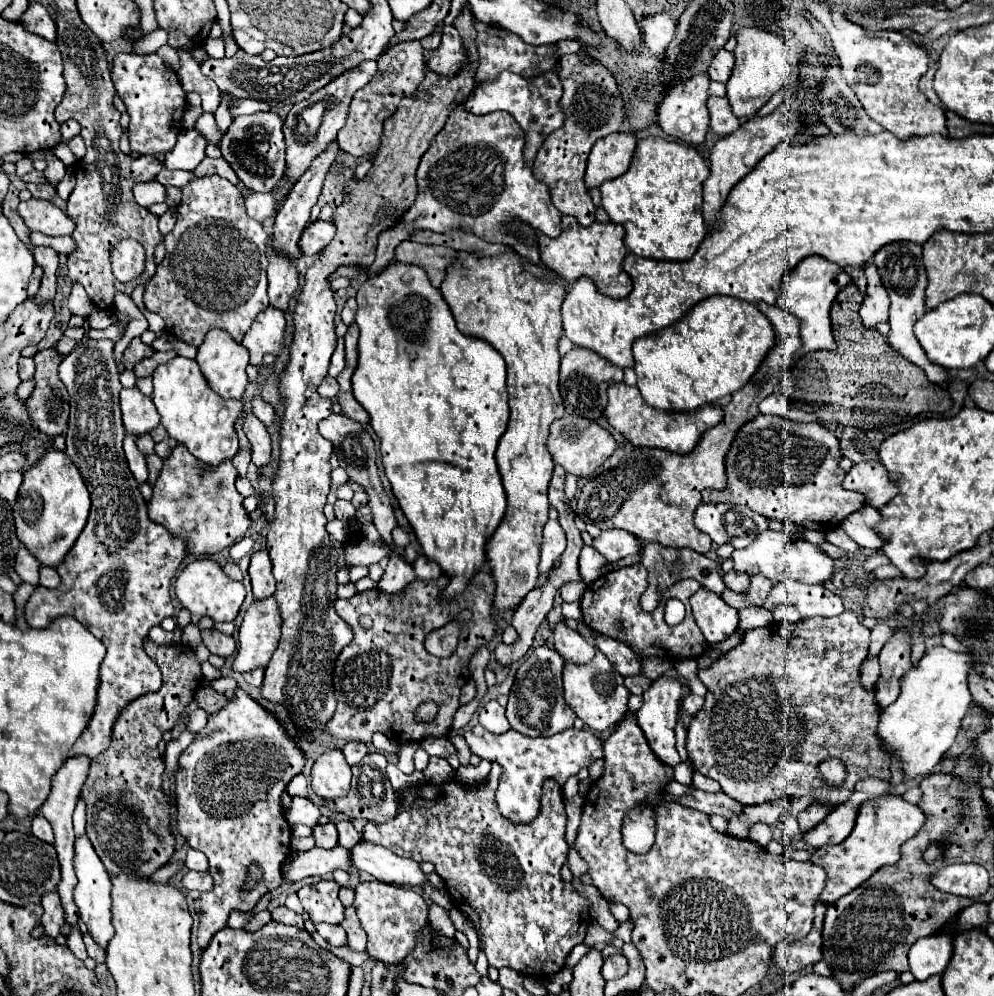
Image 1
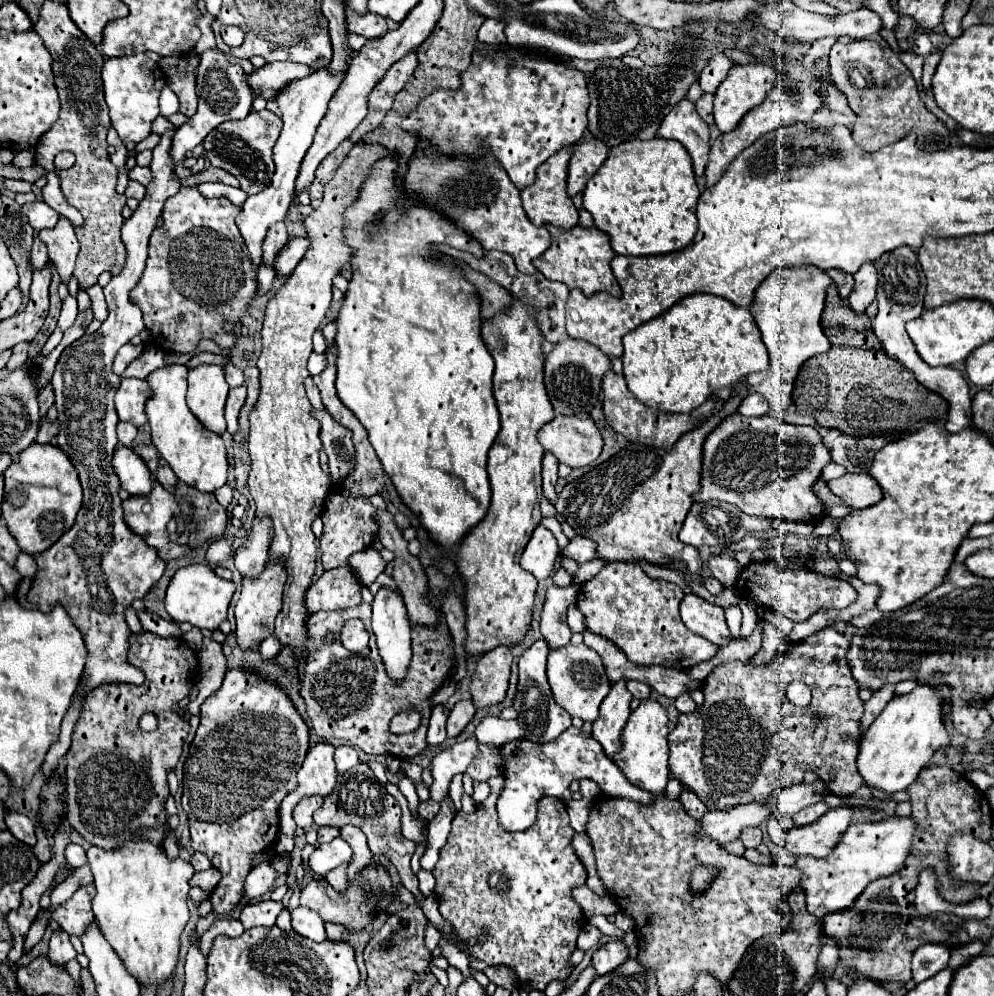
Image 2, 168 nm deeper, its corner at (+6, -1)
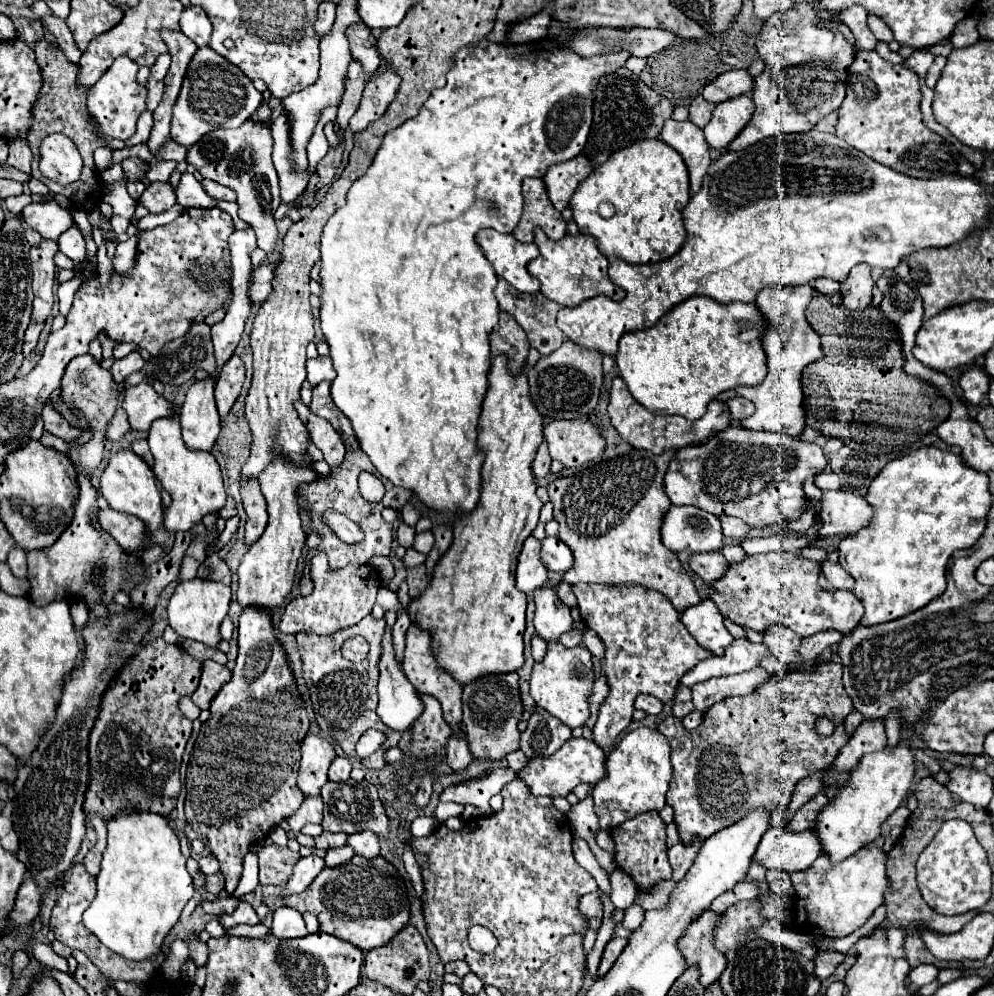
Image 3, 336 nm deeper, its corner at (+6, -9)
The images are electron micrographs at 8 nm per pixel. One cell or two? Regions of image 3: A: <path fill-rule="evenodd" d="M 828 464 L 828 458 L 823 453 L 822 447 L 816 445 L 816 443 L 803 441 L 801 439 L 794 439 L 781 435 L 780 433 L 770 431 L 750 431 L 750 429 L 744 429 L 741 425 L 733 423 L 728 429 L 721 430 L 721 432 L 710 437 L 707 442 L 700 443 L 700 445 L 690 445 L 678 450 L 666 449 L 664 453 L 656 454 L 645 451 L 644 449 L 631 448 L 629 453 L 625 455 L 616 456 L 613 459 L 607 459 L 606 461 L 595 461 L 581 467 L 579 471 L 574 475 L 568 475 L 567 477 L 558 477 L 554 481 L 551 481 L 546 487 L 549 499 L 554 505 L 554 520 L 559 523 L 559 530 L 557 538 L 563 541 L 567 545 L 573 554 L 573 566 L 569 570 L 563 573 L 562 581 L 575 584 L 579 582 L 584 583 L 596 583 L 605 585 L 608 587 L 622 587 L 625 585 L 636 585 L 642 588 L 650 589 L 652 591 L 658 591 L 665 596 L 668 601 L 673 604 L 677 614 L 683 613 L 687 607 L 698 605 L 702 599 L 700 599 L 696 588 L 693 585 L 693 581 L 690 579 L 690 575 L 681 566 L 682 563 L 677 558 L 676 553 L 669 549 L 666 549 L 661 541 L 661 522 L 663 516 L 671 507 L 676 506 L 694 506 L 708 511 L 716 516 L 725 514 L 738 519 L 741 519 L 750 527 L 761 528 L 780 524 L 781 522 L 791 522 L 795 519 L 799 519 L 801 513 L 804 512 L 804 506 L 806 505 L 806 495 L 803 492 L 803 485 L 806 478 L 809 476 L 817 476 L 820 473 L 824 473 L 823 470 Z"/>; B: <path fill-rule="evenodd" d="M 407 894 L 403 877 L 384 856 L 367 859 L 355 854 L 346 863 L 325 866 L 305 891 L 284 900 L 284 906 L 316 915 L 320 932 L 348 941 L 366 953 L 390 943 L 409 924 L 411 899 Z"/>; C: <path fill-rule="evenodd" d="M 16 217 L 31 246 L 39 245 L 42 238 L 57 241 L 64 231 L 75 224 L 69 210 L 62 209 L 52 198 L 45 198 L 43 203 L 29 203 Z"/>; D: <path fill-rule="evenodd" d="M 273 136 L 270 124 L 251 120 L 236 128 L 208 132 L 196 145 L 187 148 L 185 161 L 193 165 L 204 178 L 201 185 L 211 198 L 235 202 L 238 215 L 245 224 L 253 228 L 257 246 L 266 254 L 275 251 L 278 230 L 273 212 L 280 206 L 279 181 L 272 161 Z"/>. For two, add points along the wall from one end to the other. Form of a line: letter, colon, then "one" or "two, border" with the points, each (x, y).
A: two, border (676, 450), (668, 462), (663, 478), (664, 493), (672, 504)
B: one
C: two, border (22, 214), (24, 220), (41, 238)
D: two, border (204, 178), (229, 187), (235, 194), (236, 200)

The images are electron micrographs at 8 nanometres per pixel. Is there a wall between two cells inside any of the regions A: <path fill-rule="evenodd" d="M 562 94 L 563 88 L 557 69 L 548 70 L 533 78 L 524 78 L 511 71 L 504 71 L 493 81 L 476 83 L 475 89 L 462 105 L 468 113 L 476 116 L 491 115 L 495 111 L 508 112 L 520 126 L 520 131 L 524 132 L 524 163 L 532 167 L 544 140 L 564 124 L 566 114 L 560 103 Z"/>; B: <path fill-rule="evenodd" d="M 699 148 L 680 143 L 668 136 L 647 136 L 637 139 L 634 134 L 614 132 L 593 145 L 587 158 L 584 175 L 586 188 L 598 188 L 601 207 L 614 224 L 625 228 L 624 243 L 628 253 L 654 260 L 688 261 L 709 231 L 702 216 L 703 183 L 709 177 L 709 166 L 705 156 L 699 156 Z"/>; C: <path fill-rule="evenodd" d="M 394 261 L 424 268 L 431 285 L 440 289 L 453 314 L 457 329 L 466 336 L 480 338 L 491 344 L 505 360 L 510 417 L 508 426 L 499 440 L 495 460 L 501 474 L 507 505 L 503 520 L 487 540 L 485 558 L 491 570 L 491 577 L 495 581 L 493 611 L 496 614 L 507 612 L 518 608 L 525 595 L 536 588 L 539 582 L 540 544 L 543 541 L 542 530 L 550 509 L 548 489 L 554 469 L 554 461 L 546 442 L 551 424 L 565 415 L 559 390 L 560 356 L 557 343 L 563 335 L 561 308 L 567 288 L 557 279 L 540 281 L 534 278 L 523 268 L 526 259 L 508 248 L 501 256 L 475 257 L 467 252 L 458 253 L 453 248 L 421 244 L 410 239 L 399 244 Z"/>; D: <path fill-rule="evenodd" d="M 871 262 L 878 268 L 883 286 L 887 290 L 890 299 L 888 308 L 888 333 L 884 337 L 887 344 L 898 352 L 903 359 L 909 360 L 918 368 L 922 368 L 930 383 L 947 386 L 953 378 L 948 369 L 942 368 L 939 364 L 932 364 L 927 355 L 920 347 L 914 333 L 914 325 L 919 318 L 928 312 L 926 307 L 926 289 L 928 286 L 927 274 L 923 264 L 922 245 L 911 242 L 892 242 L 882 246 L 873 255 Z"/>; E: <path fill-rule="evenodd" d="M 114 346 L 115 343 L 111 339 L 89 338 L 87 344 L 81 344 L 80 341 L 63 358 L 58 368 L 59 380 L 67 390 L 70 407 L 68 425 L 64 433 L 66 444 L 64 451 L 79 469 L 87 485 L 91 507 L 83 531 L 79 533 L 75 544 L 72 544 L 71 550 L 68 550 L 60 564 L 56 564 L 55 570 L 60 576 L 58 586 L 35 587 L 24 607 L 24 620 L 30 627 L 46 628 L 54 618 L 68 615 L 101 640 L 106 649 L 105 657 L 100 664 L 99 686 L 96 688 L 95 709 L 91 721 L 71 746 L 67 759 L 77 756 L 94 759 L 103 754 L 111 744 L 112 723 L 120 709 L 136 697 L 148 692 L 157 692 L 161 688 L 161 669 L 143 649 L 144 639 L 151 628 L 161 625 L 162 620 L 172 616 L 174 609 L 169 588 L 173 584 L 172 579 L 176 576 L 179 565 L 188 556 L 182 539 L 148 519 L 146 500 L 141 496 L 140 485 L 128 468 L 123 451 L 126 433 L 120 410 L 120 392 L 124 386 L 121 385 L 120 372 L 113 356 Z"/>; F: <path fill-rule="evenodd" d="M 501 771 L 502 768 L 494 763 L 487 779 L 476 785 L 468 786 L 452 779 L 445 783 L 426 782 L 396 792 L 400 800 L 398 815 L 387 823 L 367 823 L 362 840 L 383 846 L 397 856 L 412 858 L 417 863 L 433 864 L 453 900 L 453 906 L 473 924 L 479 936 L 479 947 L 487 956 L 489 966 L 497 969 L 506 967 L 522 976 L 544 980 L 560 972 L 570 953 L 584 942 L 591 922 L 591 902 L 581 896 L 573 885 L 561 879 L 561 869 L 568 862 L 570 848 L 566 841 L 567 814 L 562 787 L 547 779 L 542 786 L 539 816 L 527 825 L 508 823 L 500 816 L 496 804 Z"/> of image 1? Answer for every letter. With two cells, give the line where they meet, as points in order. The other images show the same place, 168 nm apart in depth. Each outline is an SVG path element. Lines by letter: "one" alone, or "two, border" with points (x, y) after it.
A: one
B: two, border (638, 139), (627, 169), (618, 176), (607, 179), (600, 187)
C: two, border (458, 253), (457, 257), (446, 269), (444, 278), (440, 283), (440, 288)
D: one
E: one
F: one

